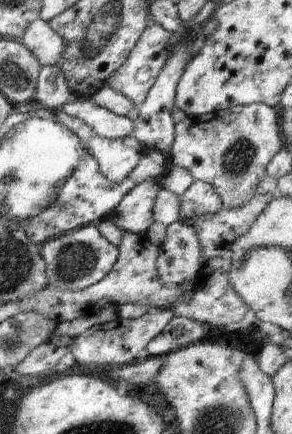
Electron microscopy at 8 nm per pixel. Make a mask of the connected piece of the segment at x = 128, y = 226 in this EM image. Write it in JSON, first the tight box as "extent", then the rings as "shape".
{"extent":[109,180,161,234],"shape":[[[159,180],[142,181],[125,195],[109,219],[124,232],[145,234],[154,222],[153,206],[161,188]]]}

